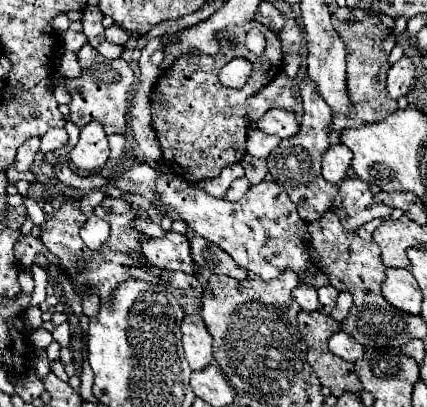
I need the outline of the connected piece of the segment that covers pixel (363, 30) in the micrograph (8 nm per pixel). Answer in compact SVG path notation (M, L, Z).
M369 16L365 22L353 24L353 28L345 28L343 22L333 24L339 32L341 40L347 48L347 76L349 76L349 96L353 96L353 110L355 116L337 116L333 114L333 130L347 130L347 128L361 128L367 124L375 124L385 120L389 114L397 112L397 102L389 100L385 92L385 80L389 70L389 54L395 46L395 34L379 22L377 16Z

